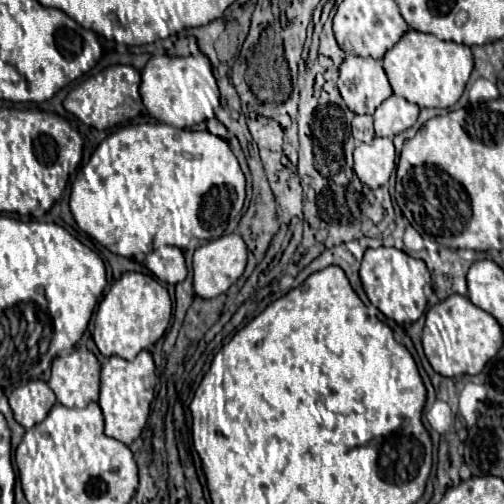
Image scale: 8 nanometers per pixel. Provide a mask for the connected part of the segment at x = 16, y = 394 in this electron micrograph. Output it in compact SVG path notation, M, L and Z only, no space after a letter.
M31 380L29 384L13 390L9 404L15 420L23 428L31 428L47 416L47 412L55 404L55 394L43 380Z

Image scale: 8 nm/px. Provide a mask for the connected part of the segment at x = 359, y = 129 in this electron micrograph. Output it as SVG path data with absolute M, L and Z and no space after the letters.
M357 114L351 122L351 130L353 130L355 142L371 142L373 140L373 116Z

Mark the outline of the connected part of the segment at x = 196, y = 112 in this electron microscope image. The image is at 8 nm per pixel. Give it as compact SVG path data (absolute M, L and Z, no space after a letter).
M167 54L151 56L147 66L141 70L139 94L143 98L147 112L155 120L175 128L191 128L199 122L213 118L221 106L213 66L205 54L185 58Z

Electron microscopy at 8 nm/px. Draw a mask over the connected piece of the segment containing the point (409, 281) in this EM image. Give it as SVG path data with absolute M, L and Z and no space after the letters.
M377 248L367 250L359 268L359 276L367 298L397 324L409 324L421 318L428 304L428 296L433 293L432 279L423 260L415 260L397 248Z

